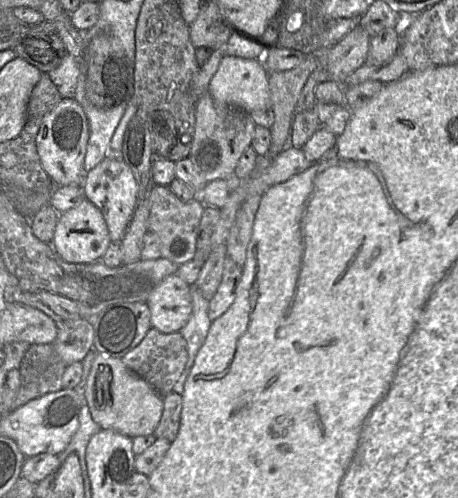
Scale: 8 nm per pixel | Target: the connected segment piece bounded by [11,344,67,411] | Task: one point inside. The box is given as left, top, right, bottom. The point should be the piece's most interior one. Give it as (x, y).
(41, 369)

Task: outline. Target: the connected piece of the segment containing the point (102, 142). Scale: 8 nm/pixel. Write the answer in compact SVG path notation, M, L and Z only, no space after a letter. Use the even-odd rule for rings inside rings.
M81 105L89 123L89 140L84 158L84 171L94 169L106 156L114 132L125 112L126 105L102 109Z

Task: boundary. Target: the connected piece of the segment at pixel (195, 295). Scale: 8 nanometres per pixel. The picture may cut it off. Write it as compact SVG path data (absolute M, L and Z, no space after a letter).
M192 287L191 291L191 301L192 313L190 318L186 325L178 331L186 340L188 351L185 368L172 390L172 392L179 394L184 391L185 381L190 374L195 357L203 345L212 323L208 317L209 301L194 287Z

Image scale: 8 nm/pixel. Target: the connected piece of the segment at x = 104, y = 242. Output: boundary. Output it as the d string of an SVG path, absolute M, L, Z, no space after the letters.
M83 200L76 207L59 214L52 247L64 262L72 264L94 263L101 260L111 243L105 219L101 211L90 201Z

